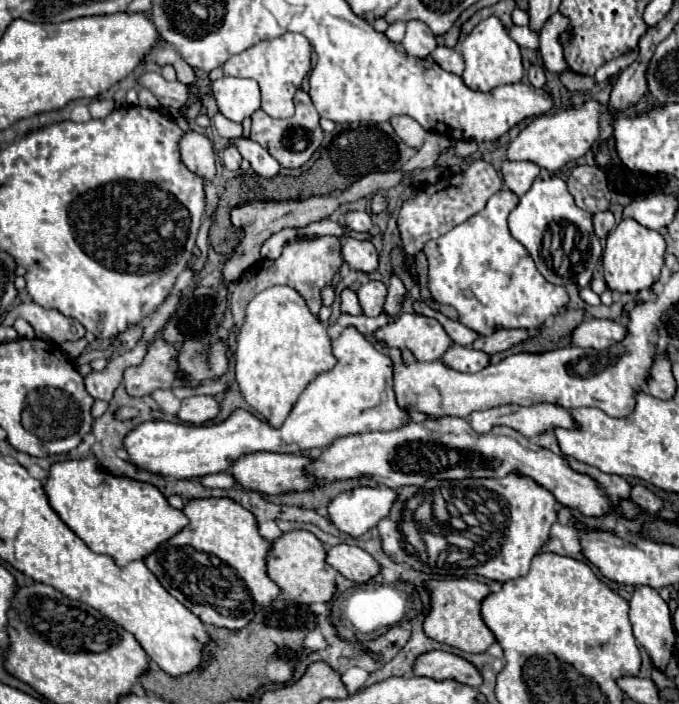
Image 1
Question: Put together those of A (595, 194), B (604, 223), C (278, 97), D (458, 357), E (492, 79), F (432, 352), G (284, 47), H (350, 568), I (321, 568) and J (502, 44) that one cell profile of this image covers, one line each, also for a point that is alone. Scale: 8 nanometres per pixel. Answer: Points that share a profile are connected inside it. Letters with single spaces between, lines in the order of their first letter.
A
B
C G
D
E J
F
H
I

